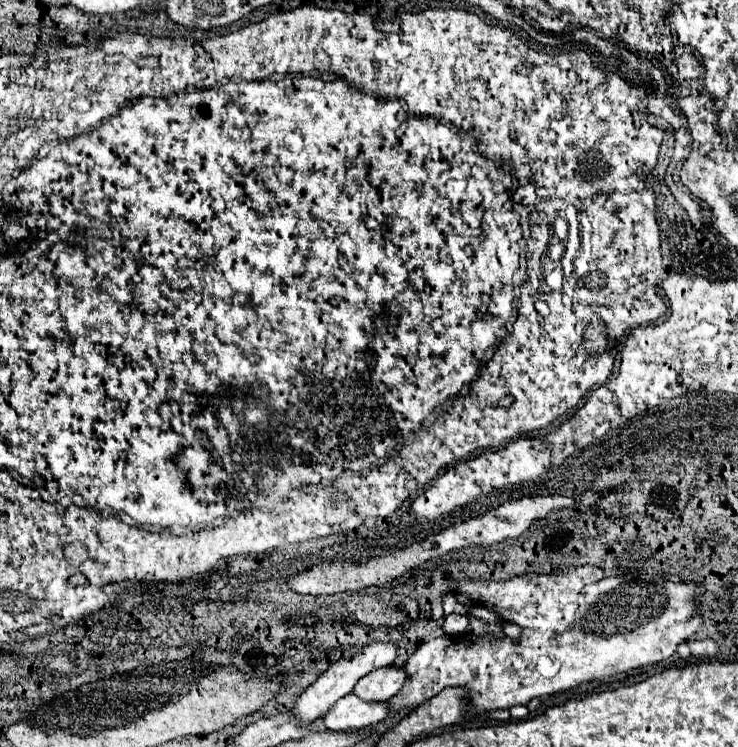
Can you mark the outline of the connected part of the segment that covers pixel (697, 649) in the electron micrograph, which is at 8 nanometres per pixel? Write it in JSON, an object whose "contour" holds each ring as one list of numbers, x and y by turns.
{"contour":[[704,639,704,641,690,641,690,651,692,655,700,655,700,657,716,657,718,653,718,643,712,639]]}

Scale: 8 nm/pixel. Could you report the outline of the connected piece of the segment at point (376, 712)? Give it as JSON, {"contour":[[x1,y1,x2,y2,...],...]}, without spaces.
{"contour":[[346,695,324,715,324,725,330,731,368,727,382,721,386,709,388,709,388,703,366,705,366,701,356,699,356,695]]}

